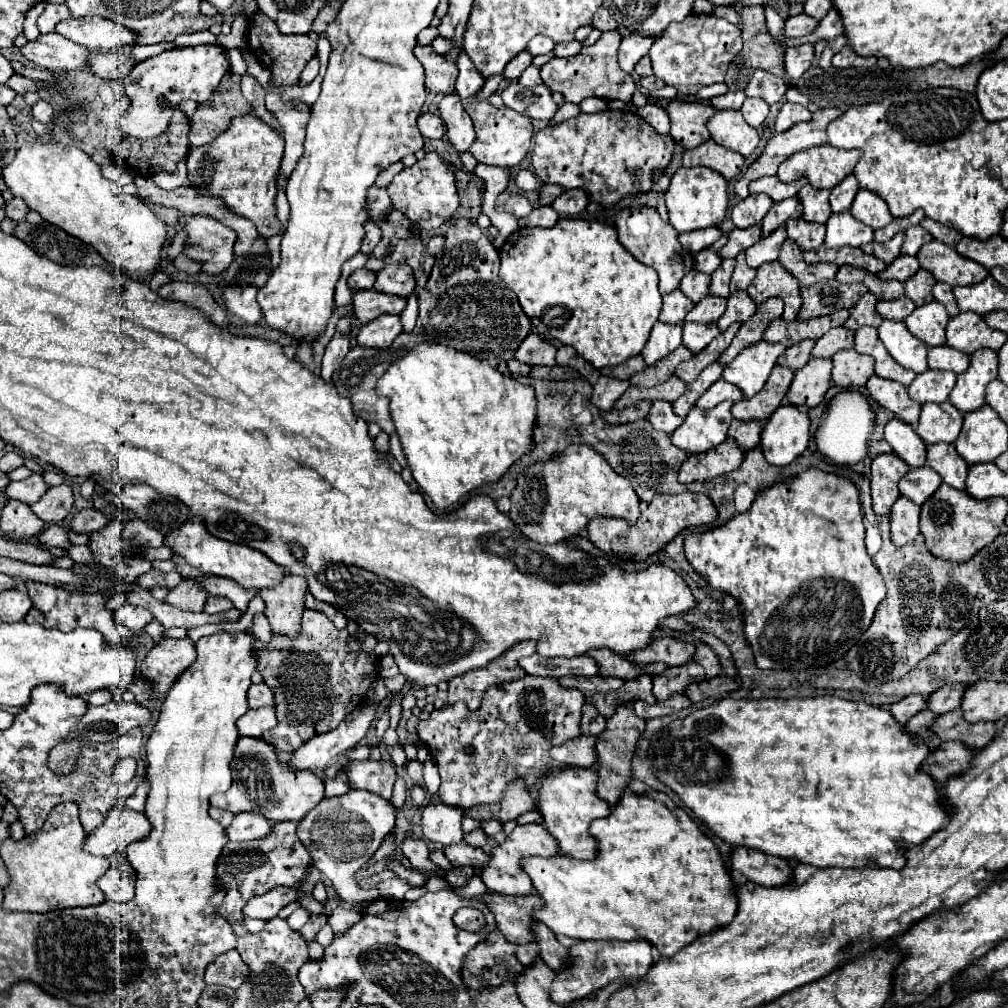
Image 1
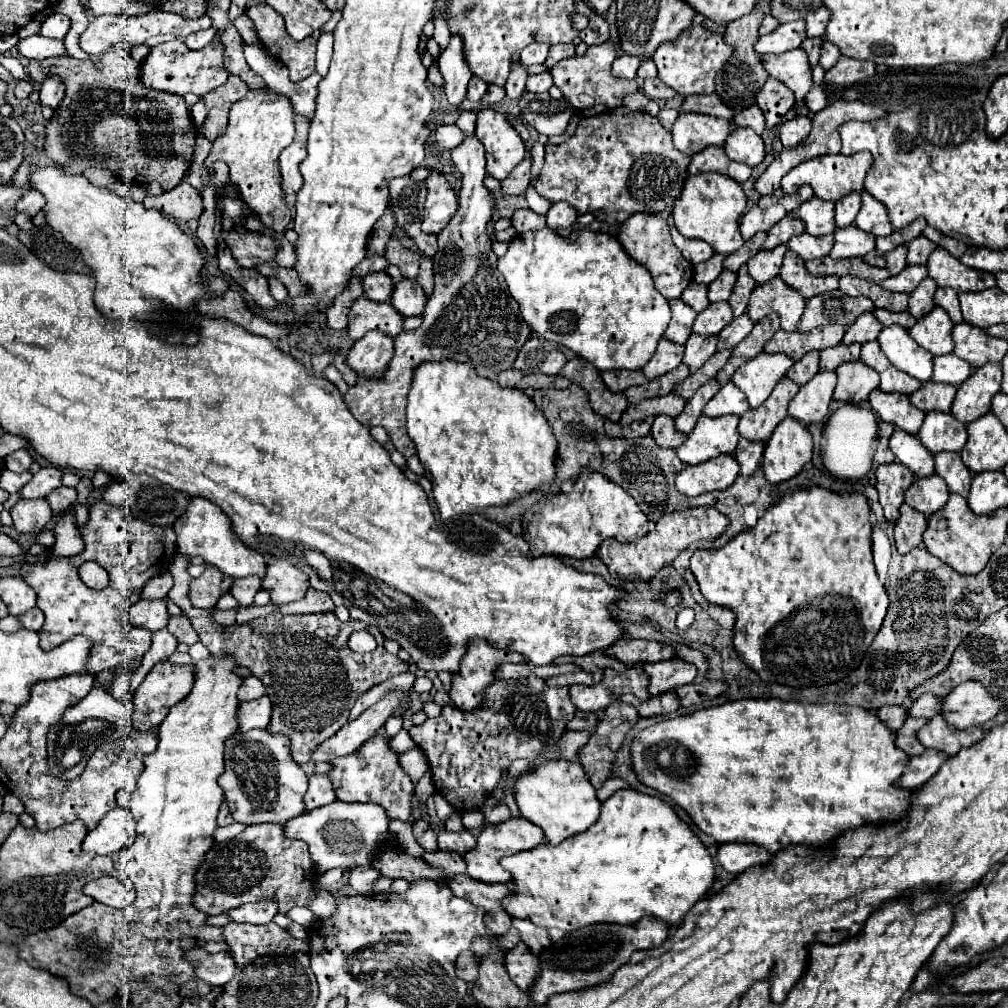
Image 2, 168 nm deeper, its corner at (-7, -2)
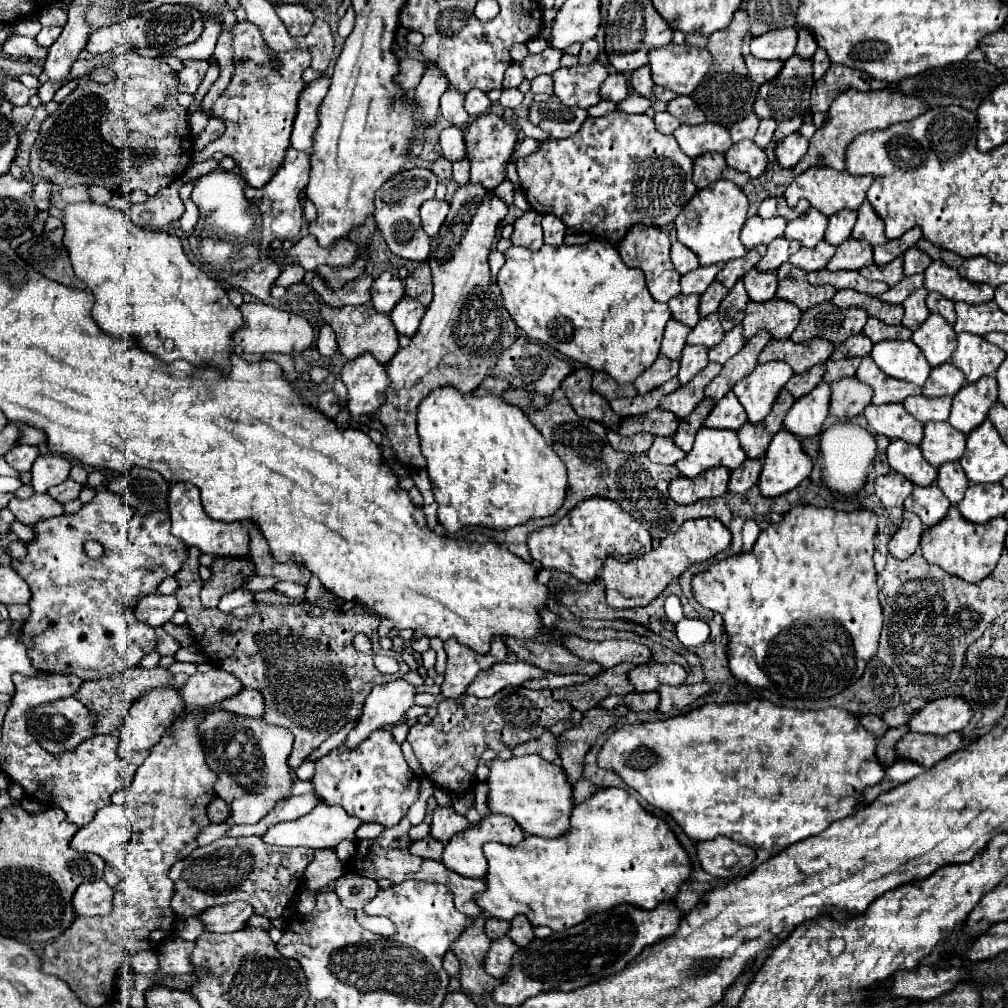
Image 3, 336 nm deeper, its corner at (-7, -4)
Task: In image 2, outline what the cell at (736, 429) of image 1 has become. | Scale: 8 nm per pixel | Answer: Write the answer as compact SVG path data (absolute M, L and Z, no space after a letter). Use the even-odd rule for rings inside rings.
M743 437L739 439L739 447L735 449L735 459L741 465L741 475L751 475L757 469L763 449L765 449L763 441L749 441Z

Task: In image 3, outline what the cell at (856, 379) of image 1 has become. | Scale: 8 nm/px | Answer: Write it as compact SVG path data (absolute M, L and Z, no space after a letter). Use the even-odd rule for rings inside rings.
M847 377L835 381L831 387L831 407L829 413L839 419L851 419L863 413L863 409L871 403L871 387L861 385L857 377Z

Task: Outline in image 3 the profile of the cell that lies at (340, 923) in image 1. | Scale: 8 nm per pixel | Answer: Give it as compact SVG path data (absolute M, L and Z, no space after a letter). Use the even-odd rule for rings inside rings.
M317 849L313 861L305 869L305 887L321 891L345 873L345 865L337 859L335 849Z

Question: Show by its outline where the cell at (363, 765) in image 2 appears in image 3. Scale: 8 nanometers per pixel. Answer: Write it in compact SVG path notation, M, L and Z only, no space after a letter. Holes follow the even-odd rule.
M377 729L353 749L343 745L317 759L311 783L323 803L339 805L347 815L359 817L363 823L381 823L383 827L397 825L419 797L419 779L411 773L401 747L387 729Z

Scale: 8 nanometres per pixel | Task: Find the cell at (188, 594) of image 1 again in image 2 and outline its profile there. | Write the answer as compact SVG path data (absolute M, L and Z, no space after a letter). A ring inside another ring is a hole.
M207 567L201 577L193 579L189 585L189 601L193 607L199 609L213 609L221 595L225 595L231 587L233 579L227 579L227 575L221 575L221 571L215 571L215 567Z

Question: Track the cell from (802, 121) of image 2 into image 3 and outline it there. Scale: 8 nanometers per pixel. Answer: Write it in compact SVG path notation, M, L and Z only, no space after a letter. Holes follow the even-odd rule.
M791 133L789 137L785 137L781 143L777 143L775 147L775 157L777 157L777 163L783 167L783 169L793 169L799 159L807 153L809 149L809 141L801 135L801 133Z

